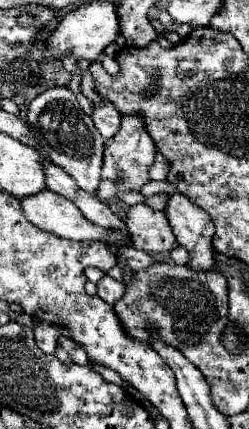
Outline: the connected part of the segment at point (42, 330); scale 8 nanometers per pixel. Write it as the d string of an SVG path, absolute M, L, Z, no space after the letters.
M39 323L35 327L35 341L37 341L41 351L55 353L57 339L59 339L59 327L55 327L51 323Z

